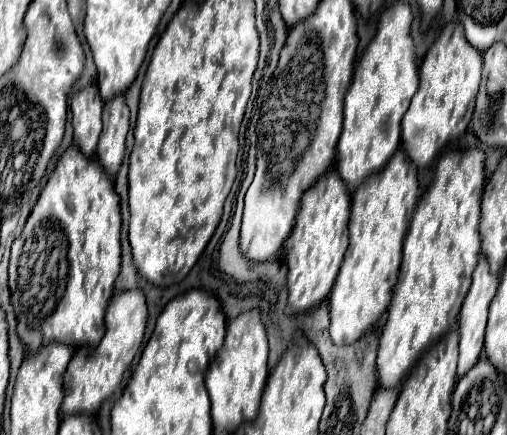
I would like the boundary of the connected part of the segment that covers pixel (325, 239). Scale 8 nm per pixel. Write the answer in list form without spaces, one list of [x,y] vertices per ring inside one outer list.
[[[328,169],[304,195],[296,215],[294,229],[284,243],[284,257],[288,265],[288,311],[302,313],[320,305],[334,285],[338,269],[348,247],[348,217],[350,193],[334,169]]]

